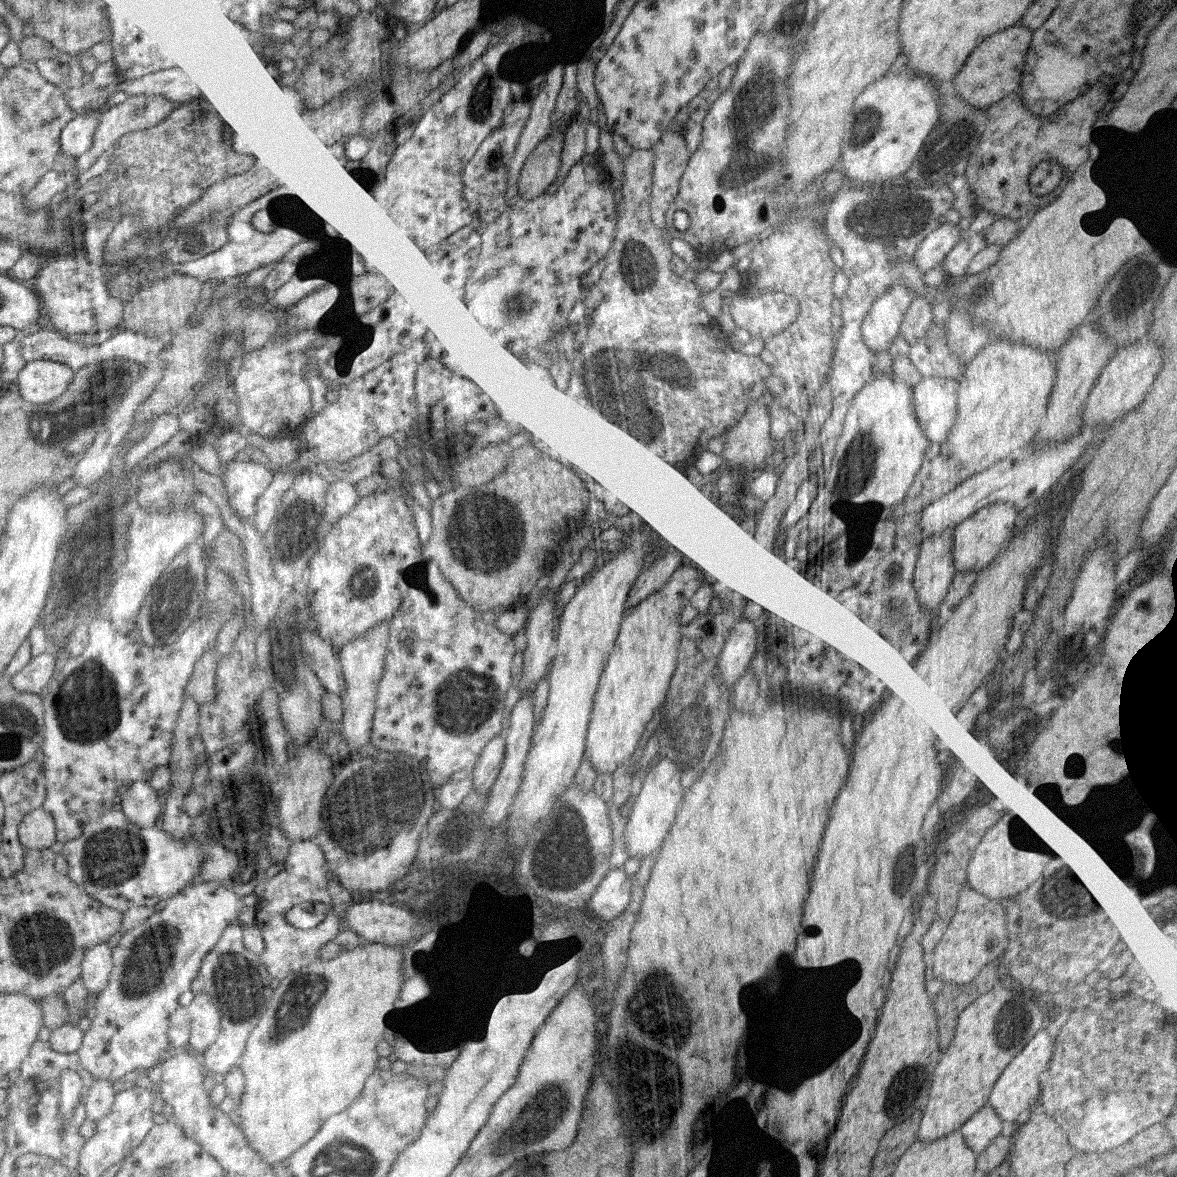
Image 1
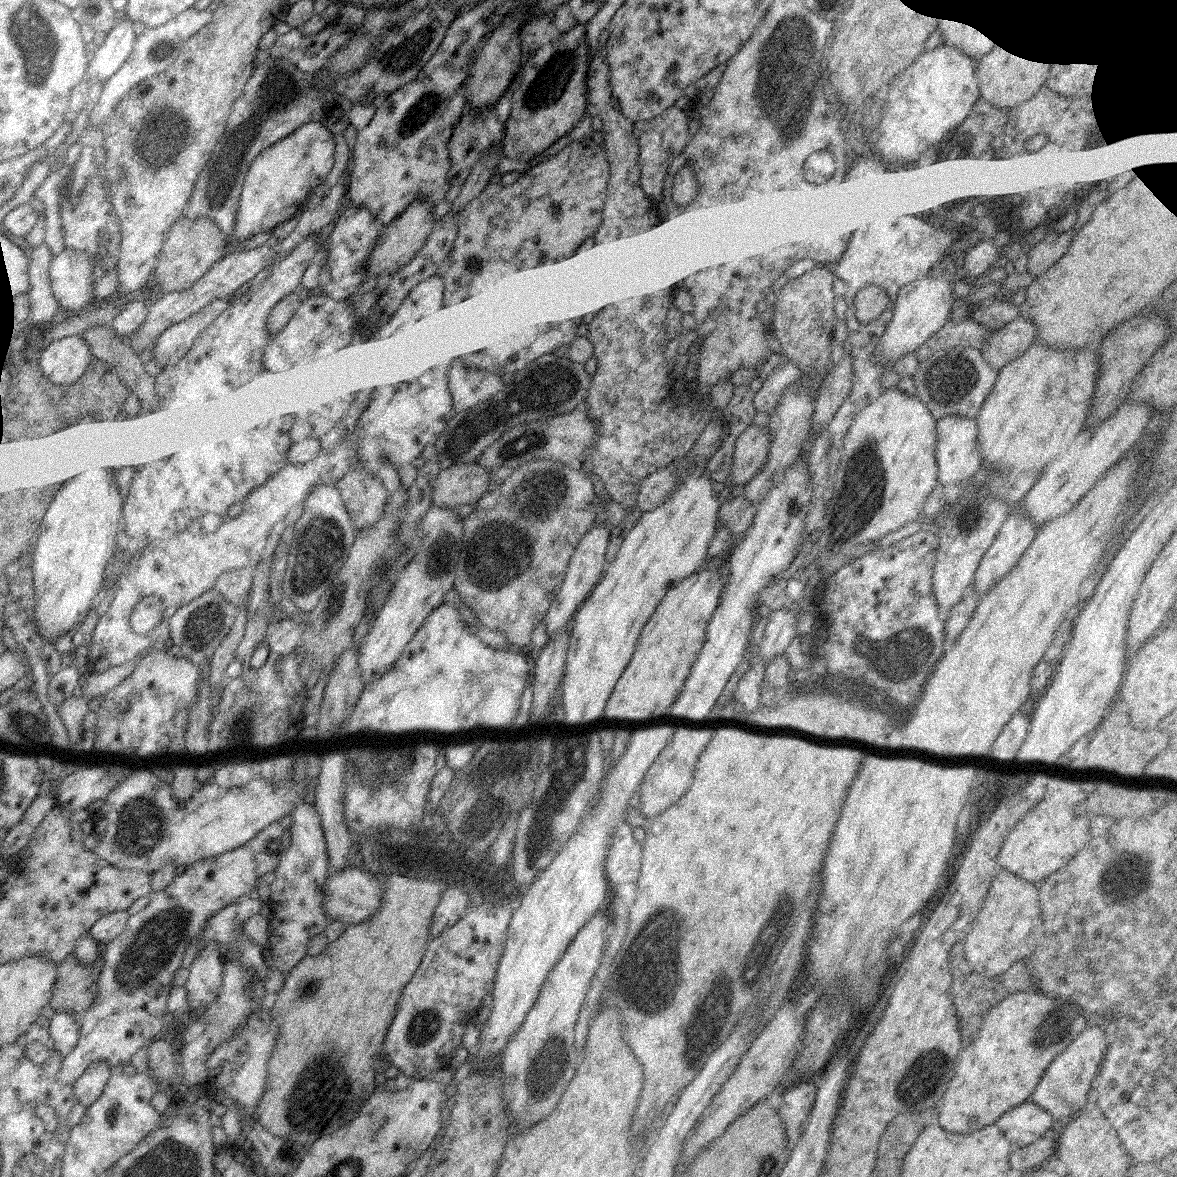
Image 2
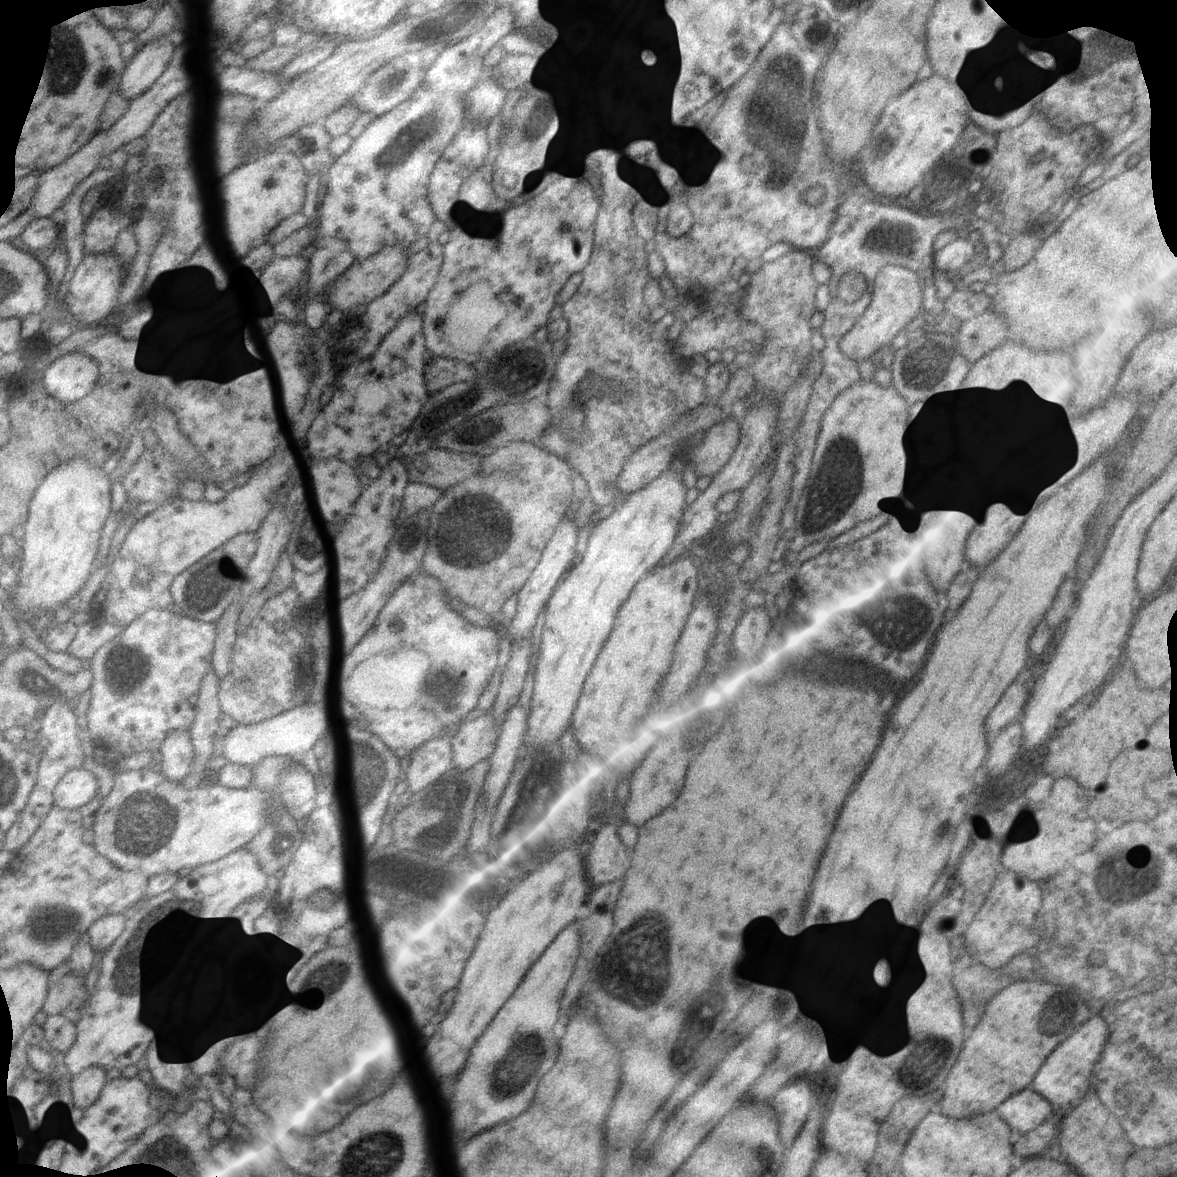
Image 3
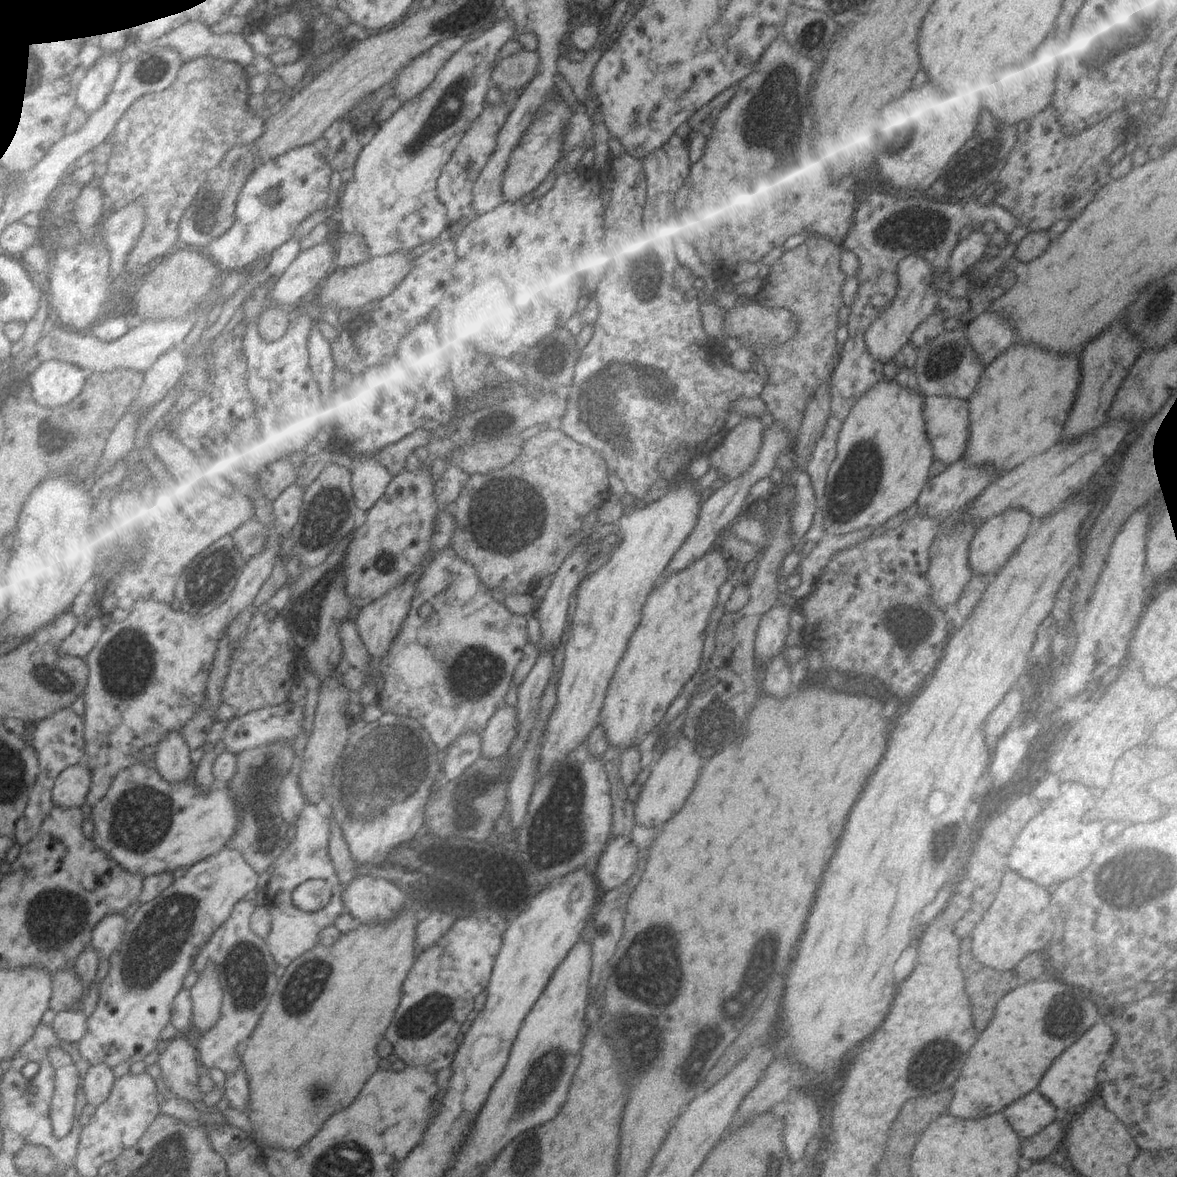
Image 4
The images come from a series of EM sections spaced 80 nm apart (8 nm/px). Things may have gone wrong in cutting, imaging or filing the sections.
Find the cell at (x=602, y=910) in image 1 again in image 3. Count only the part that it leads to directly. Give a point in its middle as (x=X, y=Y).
(x=609, y=861)

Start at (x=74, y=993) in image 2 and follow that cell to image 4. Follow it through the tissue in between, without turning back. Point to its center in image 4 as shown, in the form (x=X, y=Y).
(x=67, y=989)

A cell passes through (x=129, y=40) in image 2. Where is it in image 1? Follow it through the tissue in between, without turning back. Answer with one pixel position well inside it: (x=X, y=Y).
(x=78, y=136)

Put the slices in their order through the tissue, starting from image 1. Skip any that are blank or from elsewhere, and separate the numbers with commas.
1, 4, 3, 2

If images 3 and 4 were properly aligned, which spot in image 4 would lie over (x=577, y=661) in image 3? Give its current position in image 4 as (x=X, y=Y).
(x=608, y=647)

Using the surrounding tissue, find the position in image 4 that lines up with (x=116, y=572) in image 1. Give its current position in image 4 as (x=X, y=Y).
(x=153, y=558)

